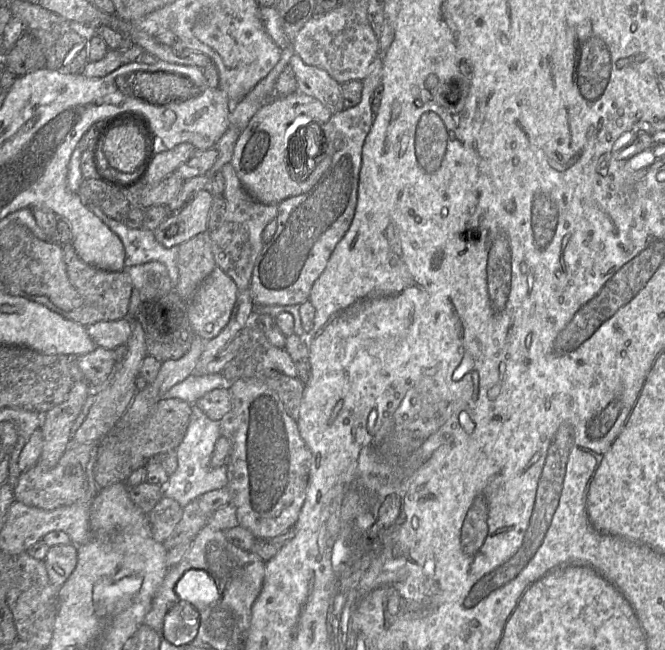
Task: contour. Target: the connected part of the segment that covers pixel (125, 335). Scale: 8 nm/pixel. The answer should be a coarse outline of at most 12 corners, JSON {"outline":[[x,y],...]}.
{"outline":[[99,321],[86,329],[97,346],[127,344],[132,321]]}

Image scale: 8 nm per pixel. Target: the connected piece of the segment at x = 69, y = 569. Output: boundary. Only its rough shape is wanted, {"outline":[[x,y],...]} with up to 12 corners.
{"outline":[[73,544],[55,545],[44,559],[51,583],[60,588],[78,560]]}

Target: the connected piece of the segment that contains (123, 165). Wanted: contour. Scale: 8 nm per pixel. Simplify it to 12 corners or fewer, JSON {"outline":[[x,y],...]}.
{"outline":[[133,126],[112,129],[102,144],[109,164],[134,171],[148,157]]}

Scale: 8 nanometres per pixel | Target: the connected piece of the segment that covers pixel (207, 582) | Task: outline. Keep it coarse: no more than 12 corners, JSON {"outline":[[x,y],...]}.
{"outline":[[201,569],[186,571],[176,583],[180,600],[212,604],[215,580]]}

